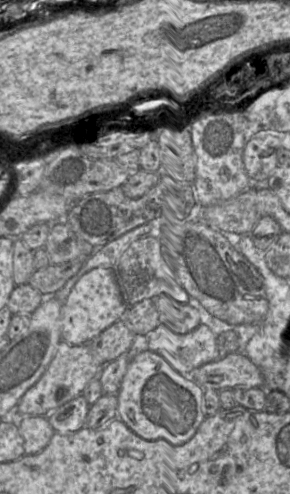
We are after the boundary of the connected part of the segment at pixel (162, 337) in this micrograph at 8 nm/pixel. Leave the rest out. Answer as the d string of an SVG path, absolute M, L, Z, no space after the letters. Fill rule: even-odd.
M159 323L146 335L146 348L161 355L186 376L197 367L220 358L216 336L204 324L189 333L178 334Z

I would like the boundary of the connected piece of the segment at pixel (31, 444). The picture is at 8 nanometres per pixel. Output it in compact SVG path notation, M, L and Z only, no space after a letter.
M45 416L18 418L18 428L24 440L24 453L26 455L41 452L55 434L55 430Z

